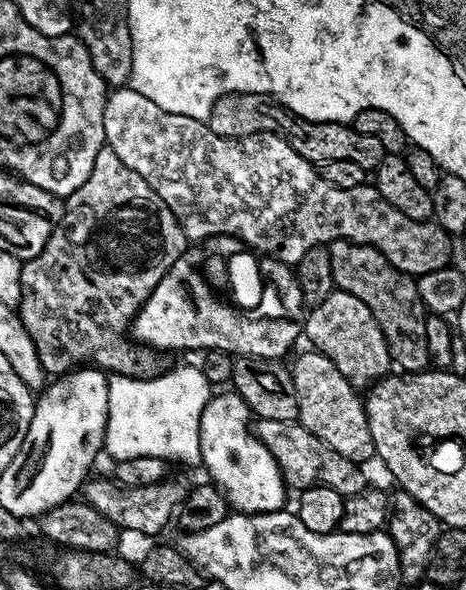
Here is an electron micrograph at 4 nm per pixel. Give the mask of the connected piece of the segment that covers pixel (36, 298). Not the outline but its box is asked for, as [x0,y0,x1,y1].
[17,148,189,376]

